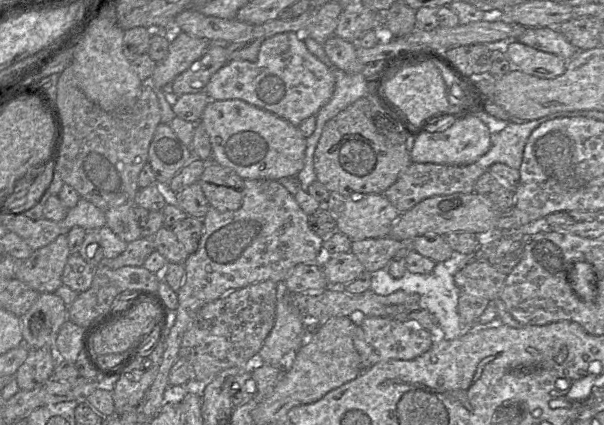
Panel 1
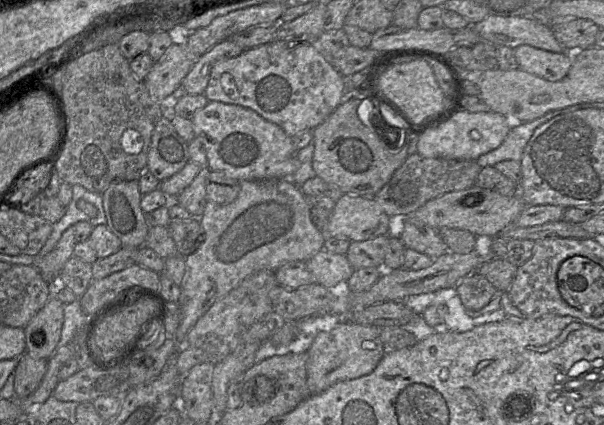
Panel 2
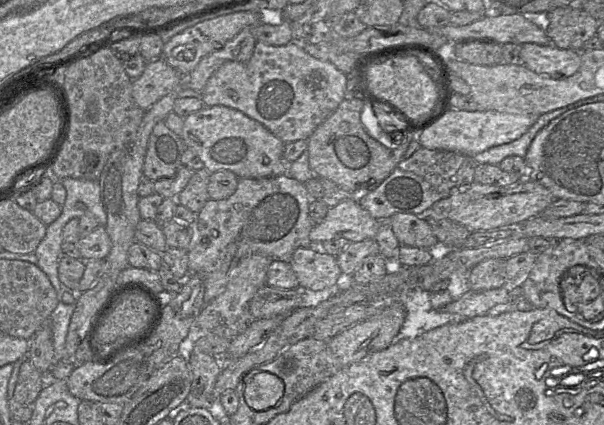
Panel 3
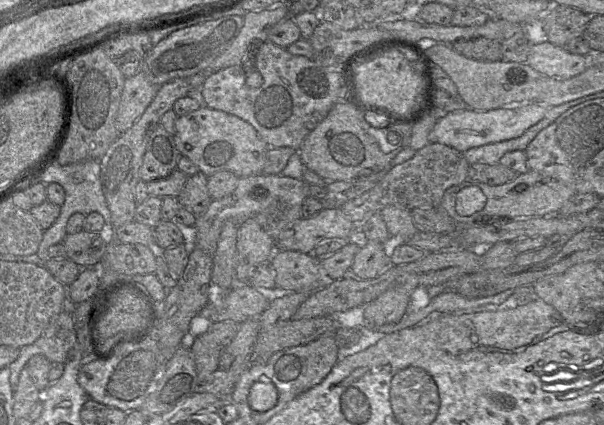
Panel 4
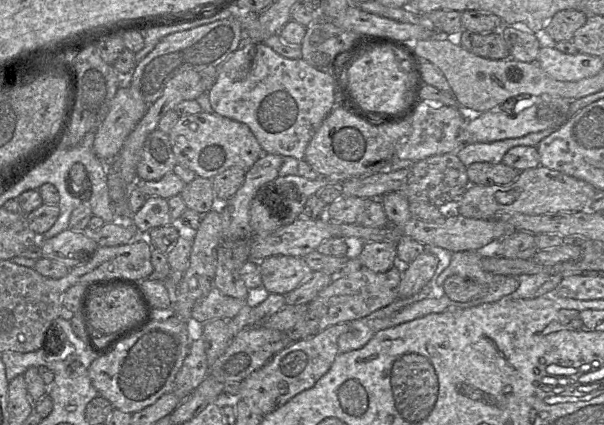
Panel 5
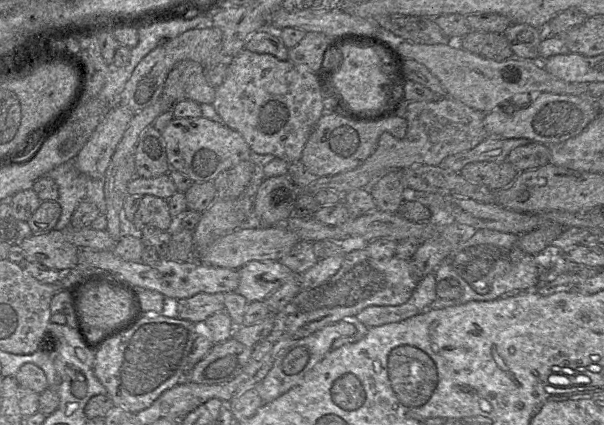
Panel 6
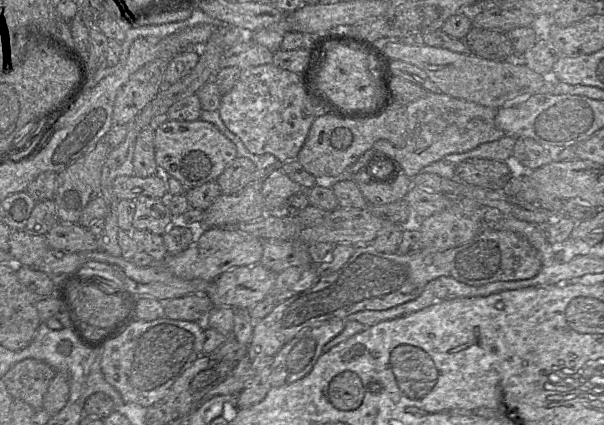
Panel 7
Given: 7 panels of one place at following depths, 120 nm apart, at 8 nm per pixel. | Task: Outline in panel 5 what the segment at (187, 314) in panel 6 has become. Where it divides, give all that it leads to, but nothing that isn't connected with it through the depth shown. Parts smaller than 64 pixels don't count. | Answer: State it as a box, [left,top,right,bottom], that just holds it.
[191,287,246,323]

